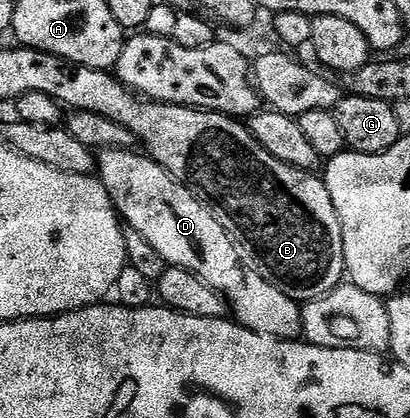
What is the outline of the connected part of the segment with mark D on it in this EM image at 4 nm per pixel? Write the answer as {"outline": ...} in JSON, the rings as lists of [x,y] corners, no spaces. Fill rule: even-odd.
{"outline":[[[104,150],[97,158],[97,177],[109,192],[112,204],[126,225],[137,228],[157,252],[161,252],[168,266],[180,266],[197,275],[202,282],[209,284],[218,294],[227,299],[230,313],[234,321],[247,330],[265,336],[273,336],[284,340],[295,340],[303,333],[303,312],[300,303],[295,302],[285,292],[273,285],[271,279],[264,276],[258,269],[250,270],[243,263],[236,241],[227,233],[223,225],[213,216],[213,212],[199,201],[187,187],[176,182],[166,170],[160,168],[146,153],[130,150]]]}

